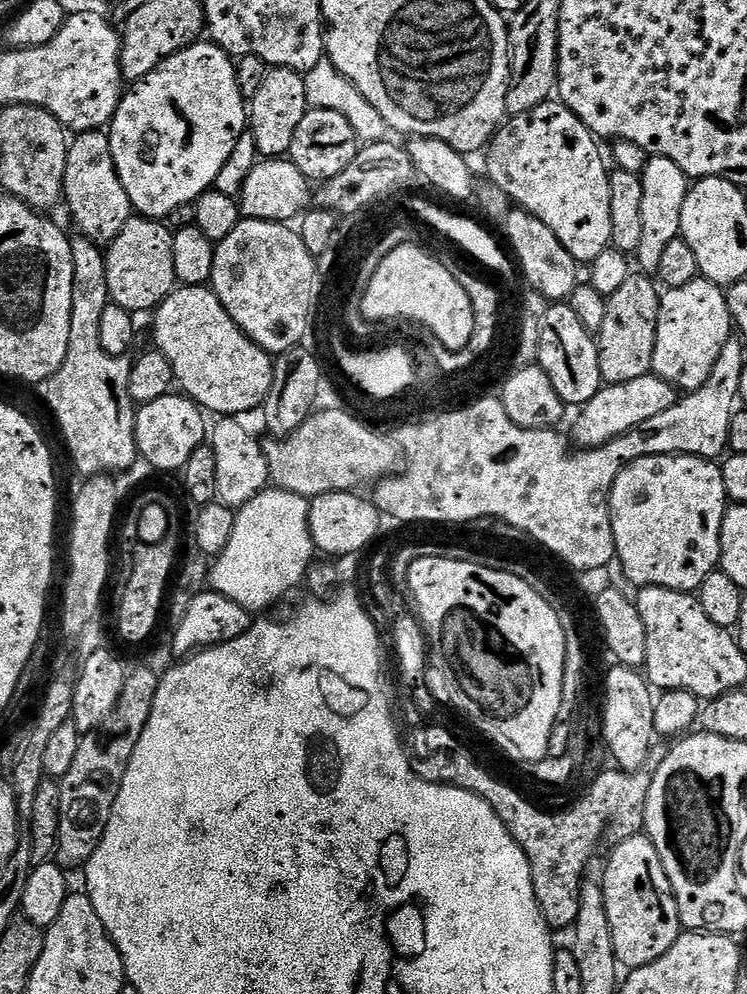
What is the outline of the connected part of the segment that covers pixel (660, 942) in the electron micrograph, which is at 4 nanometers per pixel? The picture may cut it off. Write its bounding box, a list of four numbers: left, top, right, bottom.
[602,834,682,970]

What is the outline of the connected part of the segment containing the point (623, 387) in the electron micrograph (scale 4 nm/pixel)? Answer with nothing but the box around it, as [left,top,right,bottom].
[571,374,677,449]

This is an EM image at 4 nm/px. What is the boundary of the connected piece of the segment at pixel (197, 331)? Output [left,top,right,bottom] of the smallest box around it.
[152,286,273,418]

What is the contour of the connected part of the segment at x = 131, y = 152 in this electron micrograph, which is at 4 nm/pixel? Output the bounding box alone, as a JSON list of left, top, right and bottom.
[108,42,236,218]

